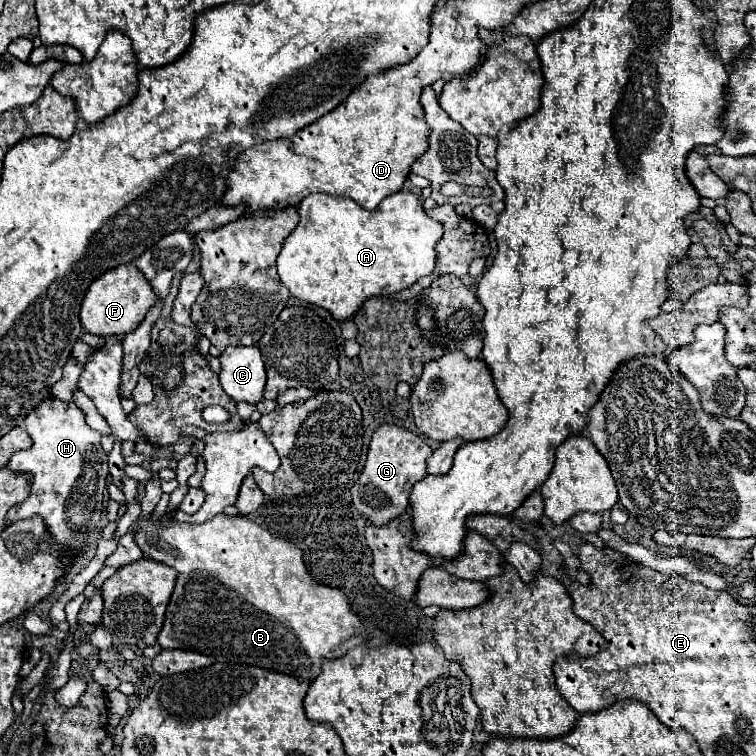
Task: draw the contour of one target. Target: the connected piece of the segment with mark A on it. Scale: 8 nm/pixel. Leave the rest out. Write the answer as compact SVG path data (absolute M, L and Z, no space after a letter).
M412 192L390 194L374 210L364 210L344 196L310 194L298 204L298 214L300 222L286 238L276 260L280 280L294 298L326 308L338 322L354 318L368 298L392 296L430 274L436 266L436 244L442 238L442 224L426 216Z

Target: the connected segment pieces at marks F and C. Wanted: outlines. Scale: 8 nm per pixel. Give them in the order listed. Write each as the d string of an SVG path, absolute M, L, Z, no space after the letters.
M124 264L110 270L106 276L98 278L88 288L80 310L80 322L90 334L96 334L96 336L124 336L128 332L134 332L140 326L146 312L158 300L160 298L152 290L146 276L134 264Z
M230 346L220 356L220 386L234 402L262 400L266 370L258 346Z

